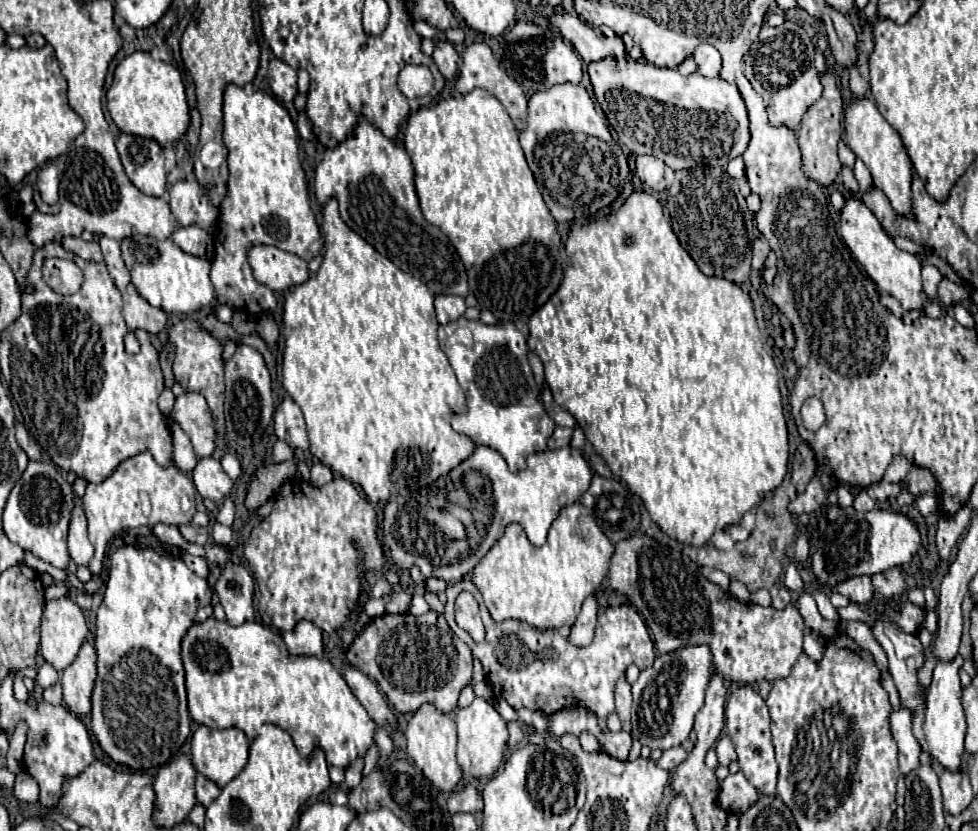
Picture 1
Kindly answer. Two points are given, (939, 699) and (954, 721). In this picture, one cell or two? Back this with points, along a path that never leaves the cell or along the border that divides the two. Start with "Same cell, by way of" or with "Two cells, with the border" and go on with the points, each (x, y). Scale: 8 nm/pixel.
Same cell, by way of (944, 719)

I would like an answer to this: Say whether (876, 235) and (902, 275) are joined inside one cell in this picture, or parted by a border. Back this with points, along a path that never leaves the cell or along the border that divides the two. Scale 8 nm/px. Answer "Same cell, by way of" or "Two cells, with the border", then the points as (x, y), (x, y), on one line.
Same cell, by way of (868, 247), (895, 272)

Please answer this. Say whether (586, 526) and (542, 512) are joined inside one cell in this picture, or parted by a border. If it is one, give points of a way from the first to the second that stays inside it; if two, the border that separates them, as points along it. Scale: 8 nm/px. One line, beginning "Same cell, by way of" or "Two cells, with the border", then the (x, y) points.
Two cells, with the border (545, 542), (548, 531), (554, 519), (558, 516), (558, 511), (564, 505), (570, 505), (570, 503), (575, 503), (579, 500)

